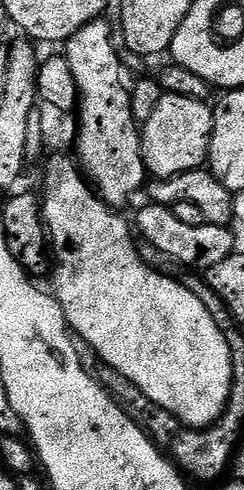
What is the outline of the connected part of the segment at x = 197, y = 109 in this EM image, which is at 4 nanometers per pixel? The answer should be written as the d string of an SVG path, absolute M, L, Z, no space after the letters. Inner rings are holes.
M164 94L161 104L149 116L147 122L142 123L141 135L143 144L144 168L152 179L162 180L181 176L190 170L198 170L208 161L211 152L211 137L213 136L213 120L215 111L207 102L189 100L189 96L173 96Z

